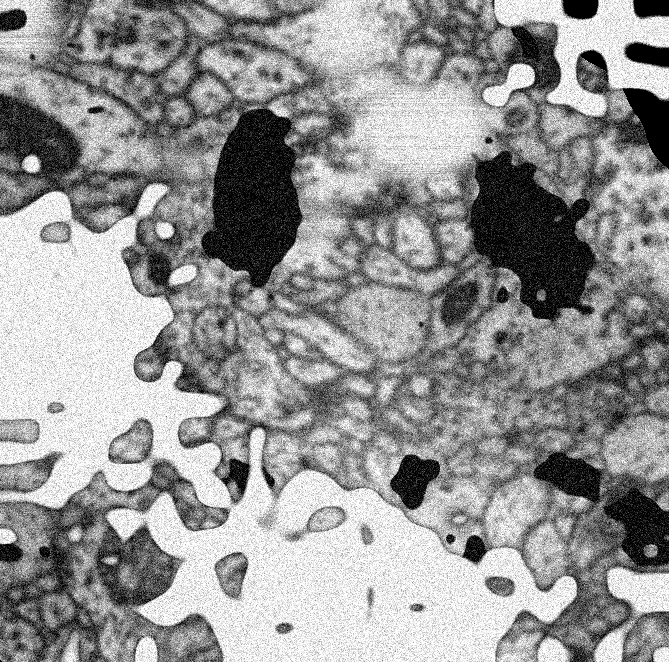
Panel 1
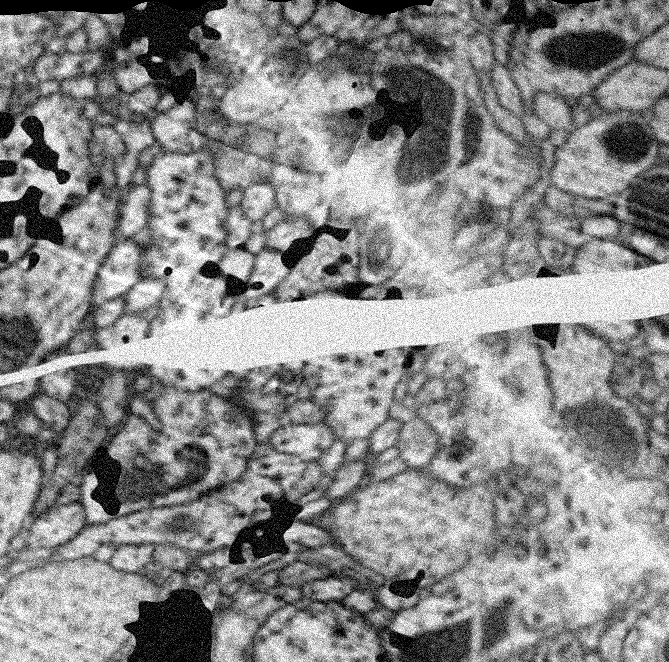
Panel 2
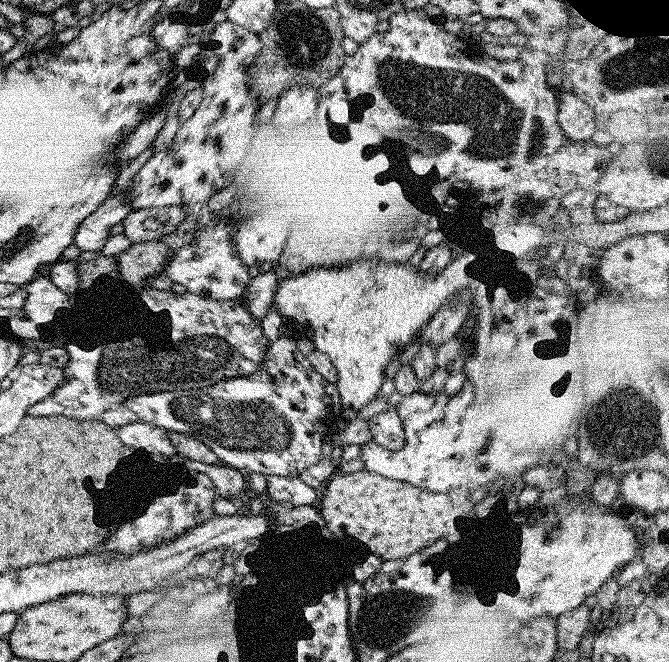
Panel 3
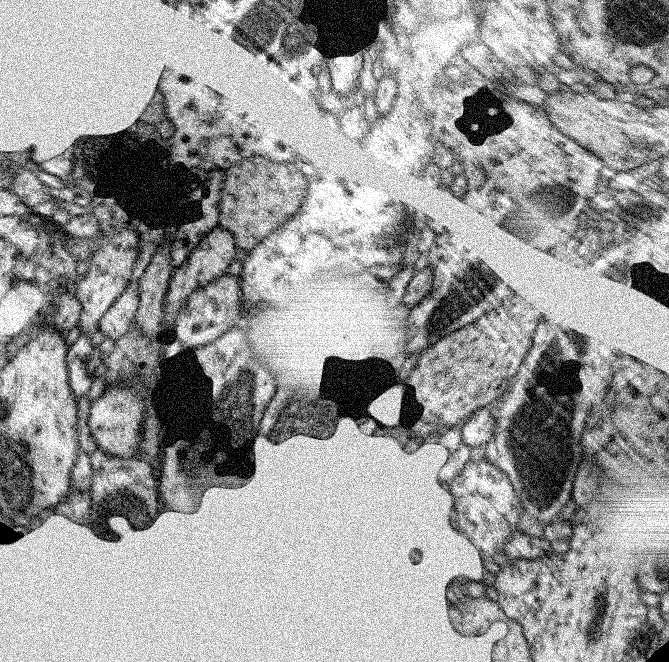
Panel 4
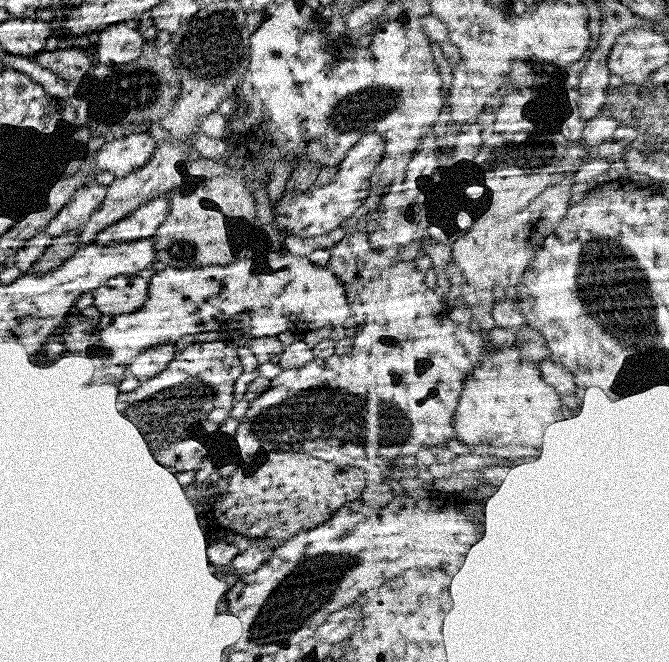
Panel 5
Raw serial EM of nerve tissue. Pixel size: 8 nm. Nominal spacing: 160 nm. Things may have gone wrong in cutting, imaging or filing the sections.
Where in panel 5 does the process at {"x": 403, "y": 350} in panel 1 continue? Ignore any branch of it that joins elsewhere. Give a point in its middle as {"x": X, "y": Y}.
{"x": 215, "y": 225}

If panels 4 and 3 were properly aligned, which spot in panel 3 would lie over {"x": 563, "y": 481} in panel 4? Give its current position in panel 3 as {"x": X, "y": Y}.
{"x": 370, "y": 659}

